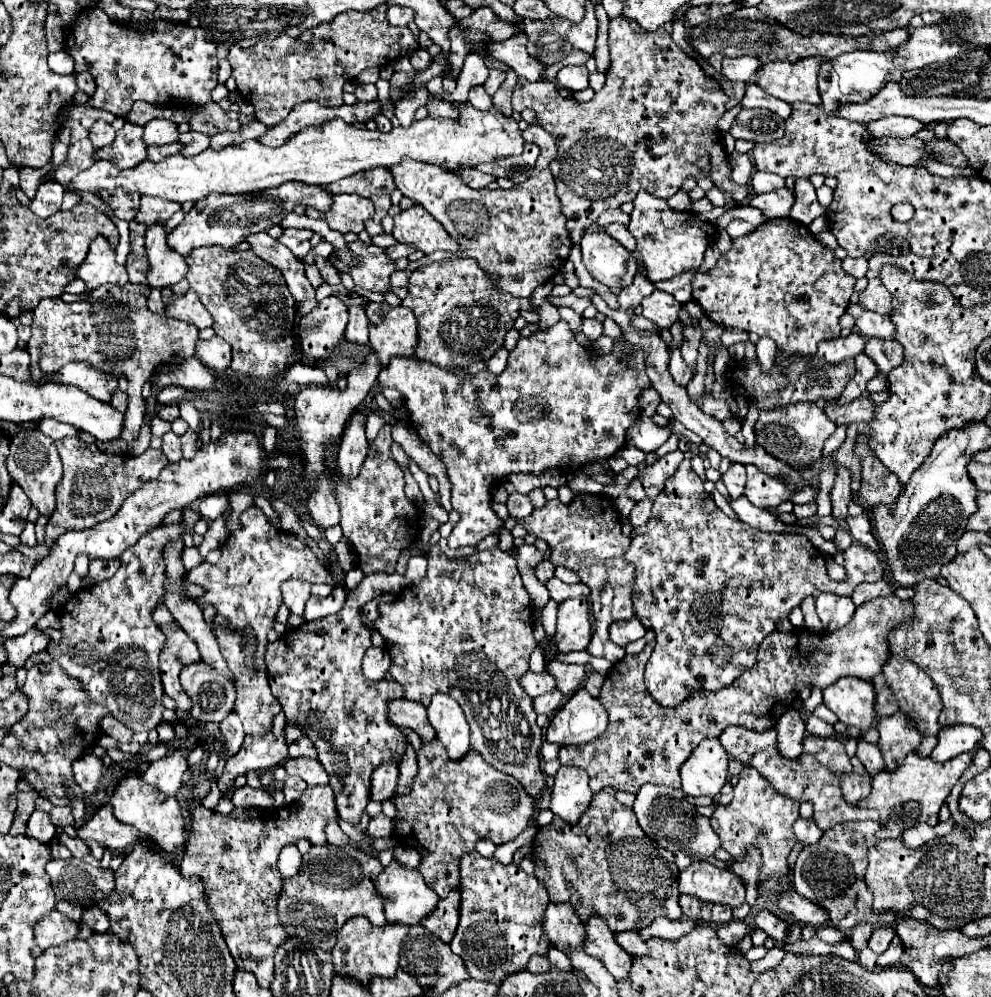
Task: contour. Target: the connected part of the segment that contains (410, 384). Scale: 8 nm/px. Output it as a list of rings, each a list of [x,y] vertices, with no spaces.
[[[559,320],[555,326],[547,328],[547,330],[537,330],[533,332],[531,336],[527,338],[519,338],[517,346],[509,352],[509,360],[507,360],[507,366],[501,374],[491,374],[487,370],[479,372],[479,374],[469,374],[465,370],[445,370],[445,368],[437,368],[435,364],[429,364],[425,360],[417,360],[415,356],[411,358],[403,358],[403,356],[393,356],[393,360],[389,360],[389,364],[385,368],[381,368],[379,372],[379,384],[381,386],[387,386],[387,388],[395,388],[401,392],[403,400],[405,400],[405,408],[409,412],[409,418],[411,418],[411,424],[413,428],[417,430],[417,434],[421,436],[421,440],[431,448],[431,452],[441,458],[441,462],[445,464],[447,468],[447,478],[451,482],[451,504],[453,504],[453,510],[459,514],[459,522],[453,526],[451,534],[449,534],[449,546],[451,548],[459,548],[459,546],[475,546],[477,542],[481,542],[485,536],[493,534],[501,524],[503,520],[493,512],[491,508],[491,488],[495,482],[503,480],[505,476],[509,474],[525,473],[533,474],[533,476],[541,476],[545,470],[549,468],[567,468],[569,466],[569,472],[575,472],[579,468],[583,468],[585,464],[597,460],[597,458],[611,458],[621,446],[623,446],[623,440],[625,440],[625,432],[627,428],[641,416],[641,410],[639,410],[639,396],[643,390],[651,388],[651,382],[649,382],[649,376],[645,372],[645,352],[641,348],[637,348],[637,344],[629,344],[629,340],[625,340],[621,336],[621,342],[617,340],[613,350],[605,356],[599,356],[595,354],[593,350],[587,350],[583,346],[577,344],[571,328],[567,322]]]

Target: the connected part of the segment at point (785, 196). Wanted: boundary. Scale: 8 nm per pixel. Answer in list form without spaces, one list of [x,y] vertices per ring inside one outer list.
[[[779,188],[767,194],[755,194],[749,202],[751,206],[763,210],[763,214],[771,218],[787,218],[789,208],[793,206],[793,192],[789,188]]]

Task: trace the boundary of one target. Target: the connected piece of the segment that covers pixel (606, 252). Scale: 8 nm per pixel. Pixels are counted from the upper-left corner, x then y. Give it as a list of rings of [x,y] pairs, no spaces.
[[[605,232],[583,234],[581,240],[583,264],[589,274],[605,286],[629,286],[637,272],[637,262],[617,240]]]

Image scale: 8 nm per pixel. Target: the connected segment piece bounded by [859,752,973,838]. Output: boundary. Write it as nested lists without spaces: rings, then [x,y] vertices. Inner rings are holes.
[[[915,752],[905,758],[905,764],[897,772],[879,772],[873,776],[873,788],[871,796],[863,798],[859,802],[859,808],[877,808],[881,812],[879,822],[883,824],[881,838],[899,838],[899,834],[905,828],[911,828],[915,824],[929,824],[935,826],[939,820],[939,810],[949,796],[951,788],[955,782],[961,778],[961,774],[969,768],[973,756],[971,754],[961,754],[955,756],[949,762],[933,762],[931,758],[919,758]]]

